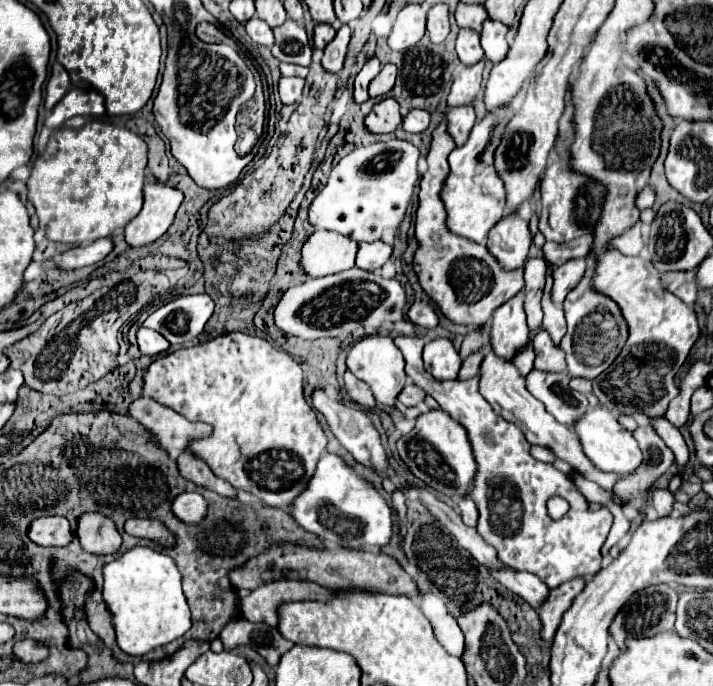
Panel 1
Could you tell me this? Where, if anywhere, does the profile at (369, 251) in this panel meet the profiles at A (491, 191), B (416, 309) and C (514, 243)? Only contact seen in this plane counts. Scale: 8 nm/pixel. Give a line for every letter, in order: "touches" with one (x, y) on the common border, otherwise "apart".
A: apart
B: apart
C: apart

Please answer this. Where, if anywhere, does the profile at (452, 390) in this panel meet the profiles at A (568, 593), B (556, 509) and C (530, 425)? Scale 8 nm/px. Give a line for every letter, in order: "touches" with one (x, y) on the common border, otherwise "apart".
A: touches (569, 579)
B: touches (564, 513)
C: touches (499, 414)

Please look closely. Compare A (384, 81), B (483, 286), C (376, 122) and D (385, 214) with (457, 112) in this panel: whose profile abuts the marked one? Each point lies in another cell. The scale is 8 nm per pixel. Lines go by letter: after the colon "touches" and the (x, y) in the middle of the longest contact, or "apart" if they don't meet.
A: apart
B: touches (449, 132)
C: apart
D: apart

